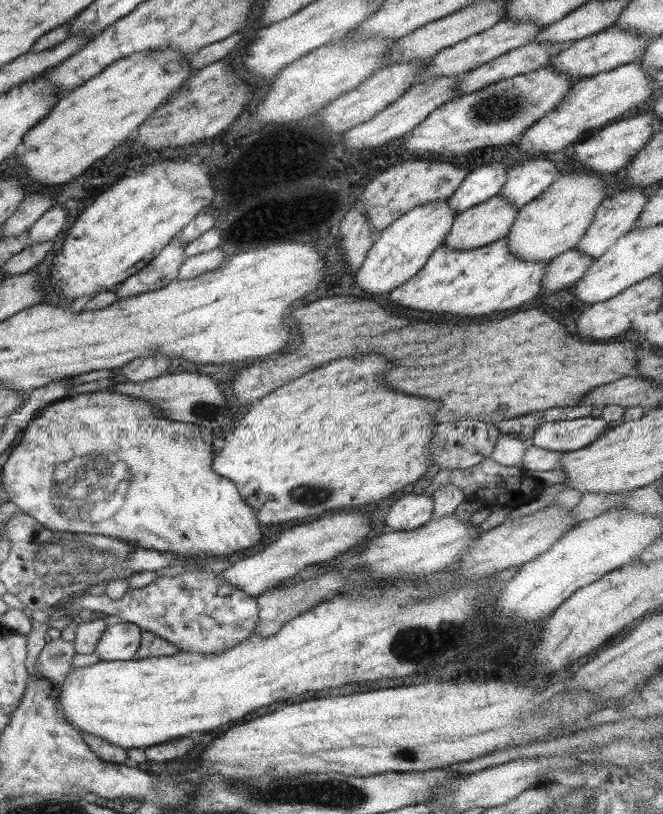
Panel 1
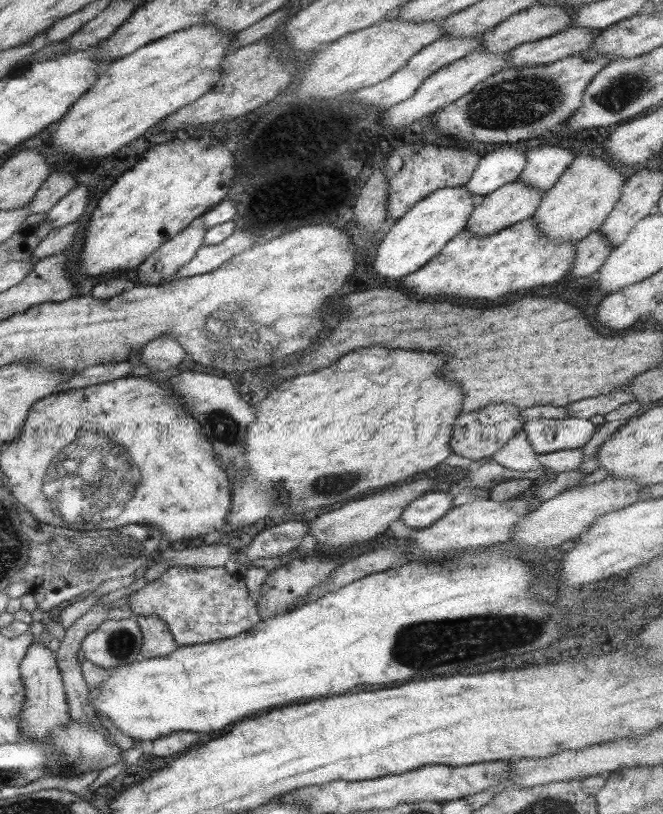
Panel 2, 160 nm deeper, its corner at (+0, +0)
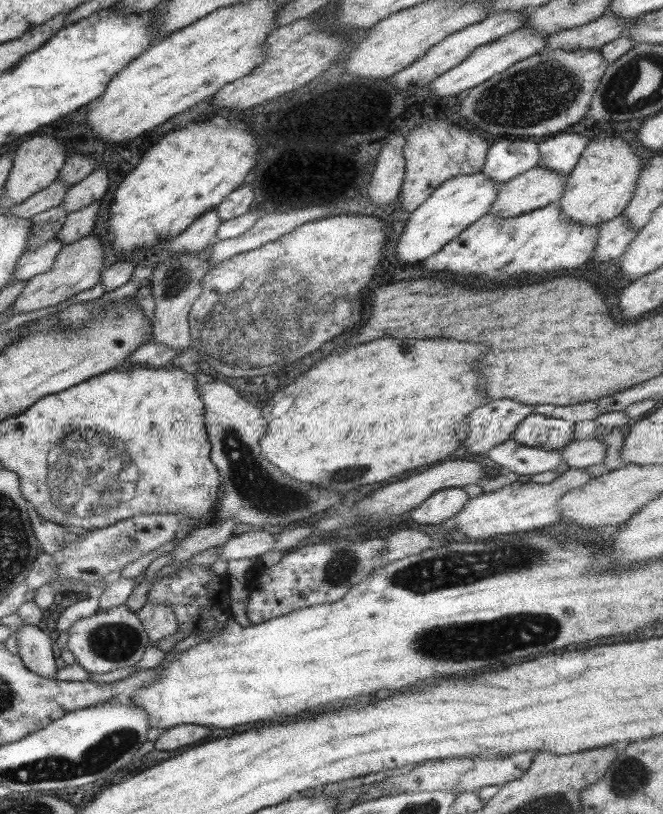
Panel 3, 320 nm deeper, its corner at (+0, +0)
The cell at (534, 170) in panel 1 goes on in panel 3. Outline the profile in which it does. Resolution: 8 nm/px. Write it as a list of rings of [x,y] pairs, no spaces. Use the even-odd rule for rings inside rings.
[[[556,133],[538,143],[541,161],[537,167],[545,167],[553,172],[568,175],[577,161],[582,150],[588,143],[587,137],[579,133]]]

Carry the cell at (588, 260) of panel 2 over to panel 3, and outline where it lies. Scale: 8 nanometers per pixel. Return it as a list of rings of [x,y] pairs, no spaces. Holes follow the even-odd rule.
[[[621,215],[599,225],[599,228],[595,249],[590,258],[597,262],[605,262],[611,258],[618,260],[638,233],[638,230],[629,227],[627,218]]]

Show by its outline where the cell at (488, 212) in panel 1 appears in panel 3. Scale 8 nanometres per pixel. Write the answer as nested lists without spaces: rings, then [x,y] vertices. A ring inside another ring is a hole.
[[[545,167],[530,168],[501,184],[487,214],[511,218],[556,203],[561,199],[567,177]]]

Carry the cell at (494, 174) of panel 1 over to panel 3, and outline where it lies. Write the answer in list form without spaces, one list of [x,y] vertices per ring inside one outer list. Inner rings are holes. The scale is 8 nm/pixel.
[[[501,138],[488,146],[484,165],[480,170],[496,183],[537,167],[541,161],[538,144],[525,138]]]

